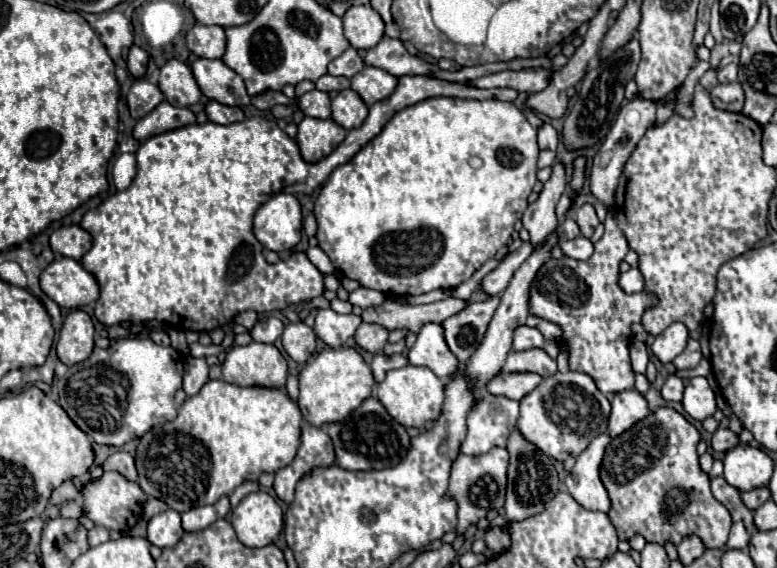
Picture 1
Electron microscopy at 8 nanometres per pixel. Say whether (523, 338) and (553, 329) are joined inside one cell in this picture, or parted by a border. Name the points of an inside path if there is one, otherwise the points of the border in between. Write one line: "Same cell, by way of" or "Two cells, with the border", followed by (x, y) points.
Two cells, with the border (526, 325), (533, 328), (537, 328), (537, 330), (539, 330), (539, 332), (543, 334), (547, 342)

